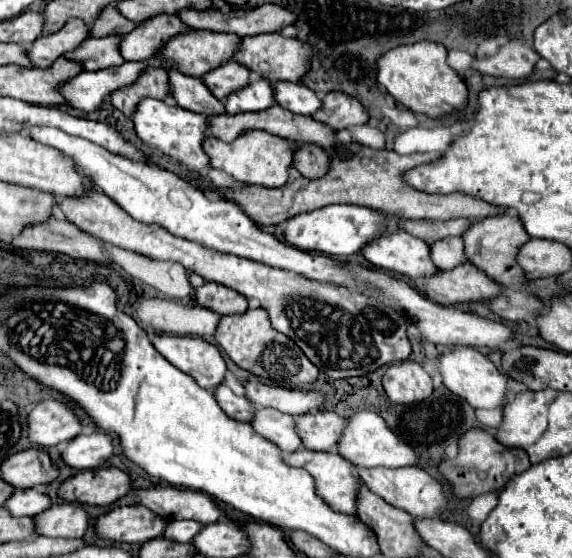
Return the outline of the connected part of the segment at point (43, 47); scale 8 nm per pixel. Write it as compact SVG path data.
M69 19L61 31L53 35L41 35L27 47L27 57L35 67L49 67L57 57L75 49L89 33L83 21Z

